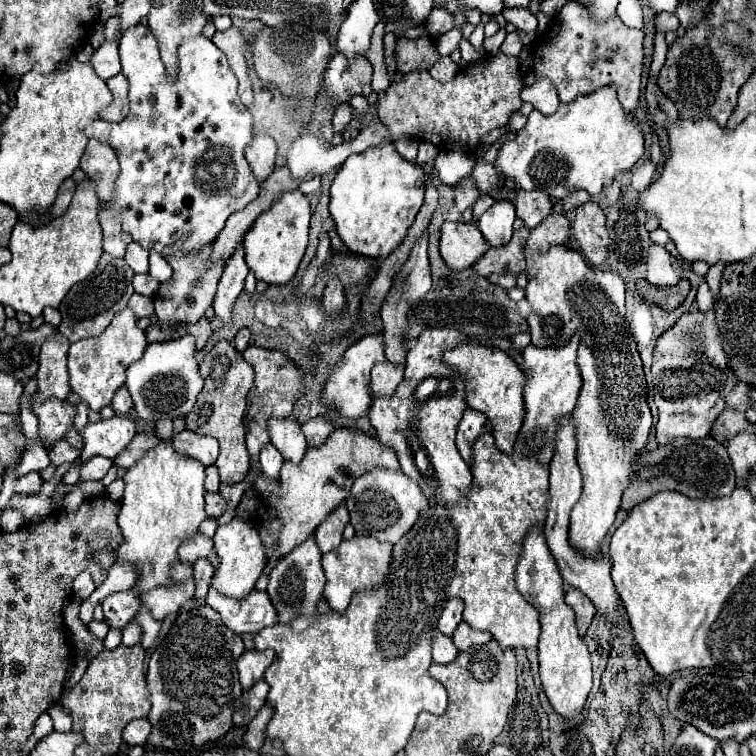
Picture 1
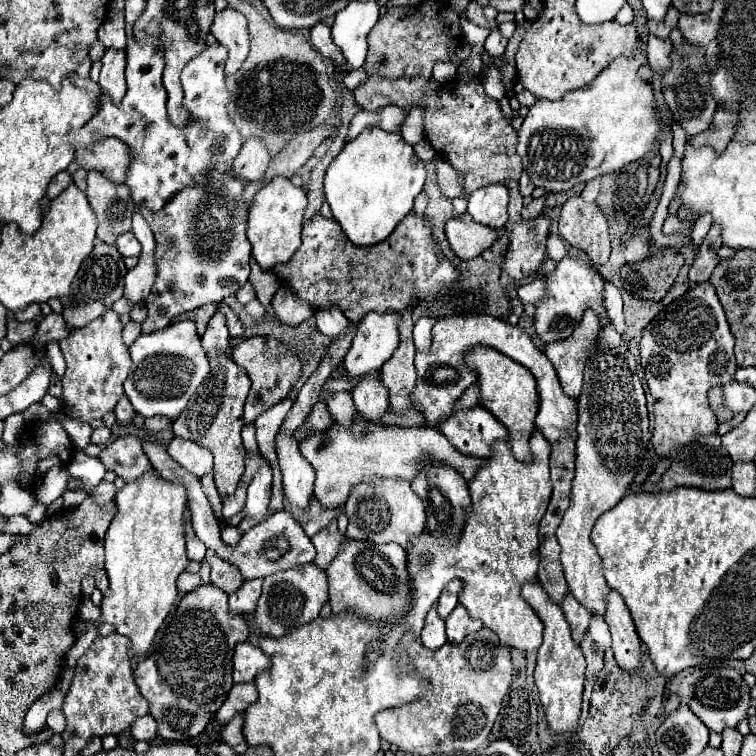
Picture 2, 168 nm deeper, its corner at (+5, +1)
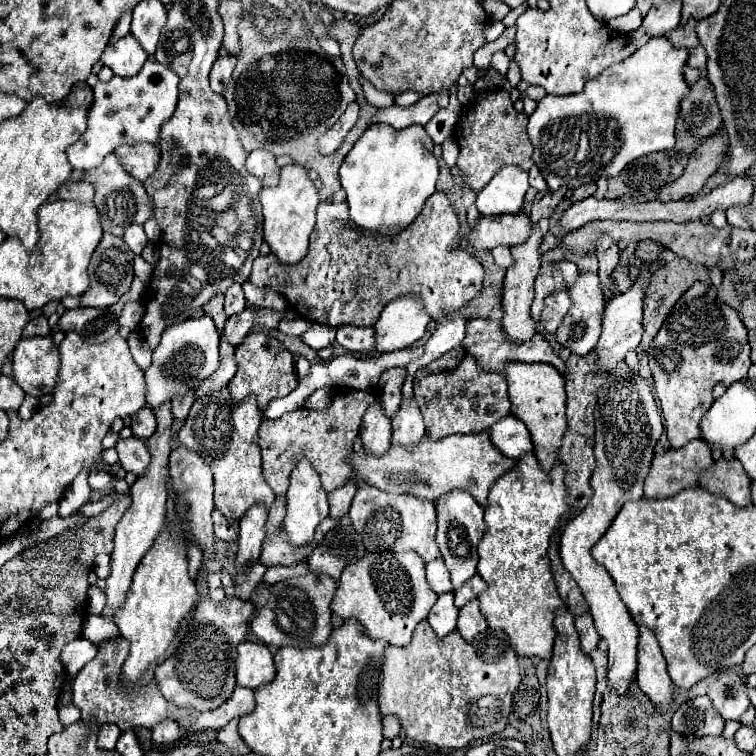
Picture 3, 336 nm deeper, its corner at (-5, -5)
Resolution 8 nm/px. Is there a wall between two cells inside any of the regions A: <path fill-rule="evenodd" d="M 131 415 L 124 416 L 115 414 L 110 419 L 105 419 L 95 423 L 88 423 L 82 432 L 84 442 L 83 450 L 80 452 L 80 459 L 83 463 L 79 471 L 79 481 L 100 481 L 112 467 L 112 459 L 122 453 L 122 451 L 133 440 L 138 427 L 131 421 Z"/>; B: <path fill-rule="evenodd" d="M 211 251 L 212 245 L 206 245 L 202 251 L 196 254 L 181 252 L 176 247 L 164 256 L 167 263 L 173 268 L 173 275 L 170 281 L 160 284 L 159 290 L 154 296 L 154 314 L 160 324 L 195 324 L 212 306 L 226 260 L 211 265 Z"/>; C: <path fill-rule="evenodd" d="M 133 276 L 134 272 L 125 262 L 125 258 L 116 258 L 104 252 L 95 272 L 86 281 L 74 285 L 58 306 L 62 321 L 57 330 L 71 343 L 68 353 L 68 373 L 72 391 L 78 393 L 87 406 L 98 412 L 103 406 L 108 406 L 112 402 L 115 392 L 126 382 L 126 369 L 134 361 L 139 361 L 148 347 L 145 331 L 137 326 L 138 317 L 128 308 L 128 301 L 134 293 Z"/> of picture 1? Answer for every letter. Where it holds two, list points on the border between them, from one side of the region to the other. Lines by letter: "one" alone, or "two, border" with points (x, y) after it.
A: two, border (111, 460), (105, 456), (95, 455), (83, 464)
B: one
C: two, border (127, 307), (125, 306), (119, 310), (97, 336), (81, 338), (71, 343)

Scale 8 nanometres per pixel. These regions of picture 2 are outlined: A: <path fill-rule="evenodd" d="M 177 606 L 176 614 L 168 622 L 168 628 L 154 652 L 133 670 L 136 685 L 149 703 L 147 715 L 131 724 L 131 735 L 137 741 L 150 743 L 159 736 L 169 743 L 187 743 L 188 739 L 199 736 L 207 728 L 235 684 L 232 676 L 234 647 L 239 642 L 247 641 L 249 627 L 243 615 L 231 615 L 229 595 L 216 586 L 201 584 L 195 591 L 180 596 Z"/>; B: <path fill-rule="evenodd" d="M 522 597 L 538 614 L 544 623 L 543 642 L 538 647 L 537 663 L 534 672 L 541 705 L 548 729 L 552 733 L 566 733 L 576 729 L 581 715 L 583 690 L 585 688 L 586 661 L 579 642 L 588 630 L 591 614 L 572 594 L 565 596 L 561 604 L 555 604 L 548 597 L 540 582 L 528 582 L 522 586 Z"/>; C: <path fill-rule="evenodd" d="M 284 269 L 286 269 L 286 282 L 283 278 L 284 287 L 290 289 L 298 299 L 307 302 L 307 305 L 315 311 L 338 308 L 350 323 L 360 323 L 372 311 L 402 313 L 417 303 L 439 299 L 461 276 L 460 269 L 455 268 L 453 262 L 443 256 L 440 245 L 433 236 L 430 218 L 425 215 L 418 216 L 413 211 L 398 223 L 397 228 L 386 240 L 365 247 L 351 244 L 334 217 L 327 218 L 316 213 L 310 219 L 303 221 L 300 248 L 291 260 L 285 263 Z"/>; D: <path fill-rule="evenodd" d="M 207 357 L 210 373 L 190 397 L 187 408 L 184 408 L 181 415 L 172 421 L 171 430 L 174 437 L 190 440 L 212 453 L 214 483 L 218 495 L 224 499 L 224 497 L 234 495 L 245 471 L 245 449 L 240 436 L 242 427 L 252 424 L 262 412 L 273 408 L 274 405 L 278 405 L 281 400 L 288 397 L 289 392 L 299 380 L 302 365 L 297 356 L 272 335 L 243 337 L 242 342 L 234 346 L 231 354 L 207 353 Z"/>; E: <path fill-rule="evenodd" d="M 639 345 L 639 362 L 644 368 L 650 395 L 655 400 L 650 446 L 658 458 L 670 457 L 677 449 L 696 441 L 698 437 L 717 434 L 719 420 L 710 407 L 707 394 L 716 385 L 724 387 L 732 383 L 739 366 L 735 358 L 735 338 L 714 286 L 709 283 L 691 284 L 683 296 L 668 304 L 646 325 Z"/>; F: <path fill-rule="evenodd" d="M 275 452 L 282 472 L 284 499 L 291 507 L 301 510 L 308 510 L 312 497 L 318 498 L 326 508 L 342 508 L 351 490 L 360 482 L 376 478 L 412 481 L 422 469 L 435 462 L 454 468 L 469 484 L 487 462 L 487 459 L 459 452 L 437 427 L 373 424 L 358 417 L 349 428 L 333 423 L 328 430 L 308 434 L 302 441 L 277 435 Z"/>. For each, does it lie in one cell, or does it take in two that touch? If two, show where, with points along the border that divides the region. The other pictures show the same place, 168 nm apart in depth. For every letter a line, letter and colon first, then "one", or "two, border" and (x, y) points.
A: two, border (148, 711), (157, 722), (157, 736)
B: two, border (559, 604), (568, 624), (571, 637), (578, 643)
C: one
D: two, border (230, 354), (243, 369), (250, 381), (250, 387), (242, 410), (242, 419), (245, 424)
E: one
F: two, border (299, 441), (298, 449), (301, 455), (313, 467), (315, 477), (313, 496)

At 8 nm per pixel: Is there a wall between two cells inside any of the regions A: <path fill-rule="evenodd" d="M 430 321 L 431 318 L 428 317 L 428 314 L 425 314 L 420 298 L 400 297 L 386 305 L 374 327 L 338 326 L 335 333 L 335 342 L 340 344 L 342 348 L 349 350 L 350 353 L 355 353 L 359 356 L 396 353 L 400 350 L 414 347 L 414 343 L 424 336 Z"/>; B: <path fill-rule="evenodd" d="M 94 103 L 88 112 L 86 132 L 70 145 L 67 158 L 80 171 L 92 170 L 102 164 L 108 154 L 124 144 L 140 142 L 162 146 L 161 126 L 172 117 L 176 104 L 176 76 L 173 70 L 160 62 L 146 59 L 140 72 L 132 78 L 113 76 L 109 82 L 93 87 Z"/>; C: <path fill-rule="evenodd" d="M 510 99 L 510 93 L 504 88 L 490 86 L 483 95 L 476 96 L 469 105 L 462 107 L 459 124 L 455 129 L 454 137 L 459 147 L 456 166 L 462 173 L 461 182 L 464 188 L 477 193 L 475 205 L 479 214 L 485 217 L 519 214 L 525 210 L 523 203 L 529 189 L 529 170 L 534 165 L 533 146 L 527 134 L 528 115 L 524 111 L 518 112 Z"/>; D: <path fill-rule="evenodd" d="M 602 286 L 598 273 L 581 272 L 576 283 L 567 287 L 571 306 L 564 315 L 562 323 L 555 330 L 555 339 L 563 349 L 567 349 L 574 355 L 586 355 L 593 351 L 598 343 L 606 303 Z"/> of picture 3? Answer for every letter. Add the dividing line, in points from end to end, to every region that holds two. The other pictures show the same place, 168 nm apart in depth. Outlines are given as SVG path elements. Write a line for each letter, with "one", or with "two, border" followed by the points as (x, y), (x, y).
A: two, border (373, 327), (372, 350), (374, 353)
B: one
C: two, border (528, 172), (515, 165), (505, 165), (477, 193)
D: one

